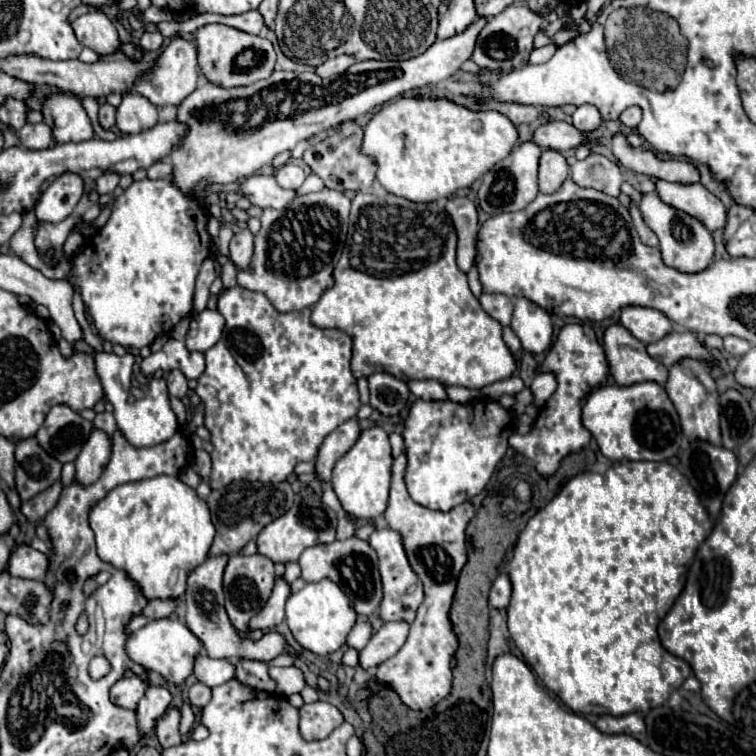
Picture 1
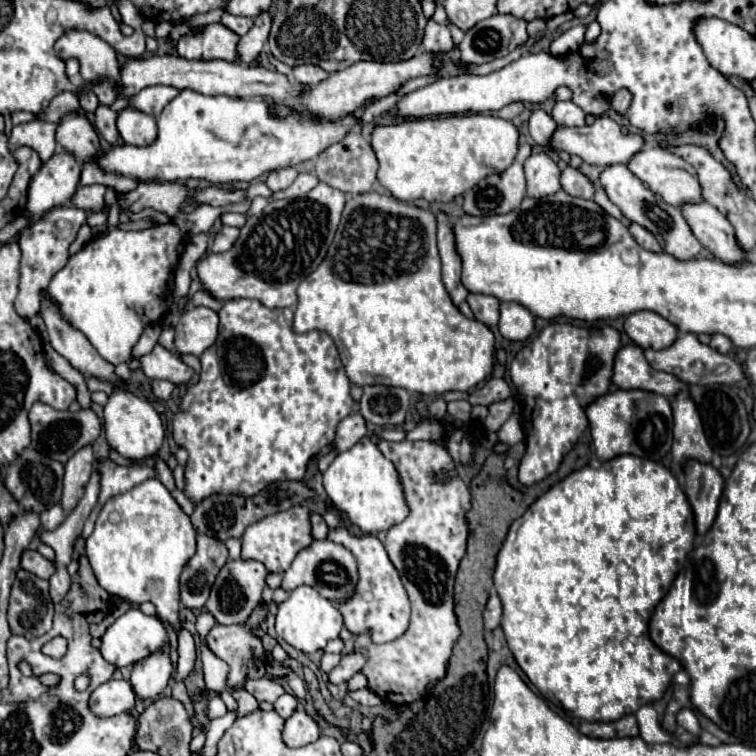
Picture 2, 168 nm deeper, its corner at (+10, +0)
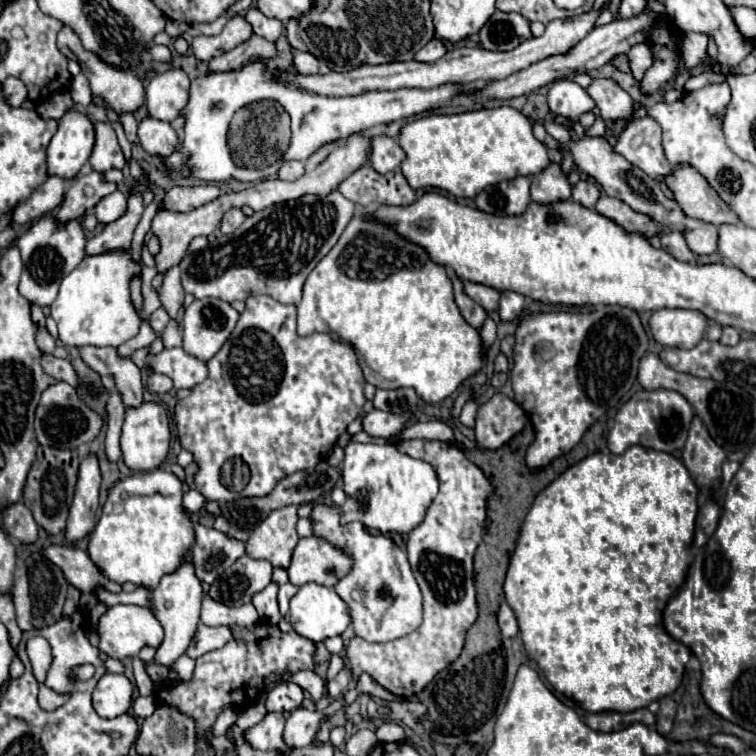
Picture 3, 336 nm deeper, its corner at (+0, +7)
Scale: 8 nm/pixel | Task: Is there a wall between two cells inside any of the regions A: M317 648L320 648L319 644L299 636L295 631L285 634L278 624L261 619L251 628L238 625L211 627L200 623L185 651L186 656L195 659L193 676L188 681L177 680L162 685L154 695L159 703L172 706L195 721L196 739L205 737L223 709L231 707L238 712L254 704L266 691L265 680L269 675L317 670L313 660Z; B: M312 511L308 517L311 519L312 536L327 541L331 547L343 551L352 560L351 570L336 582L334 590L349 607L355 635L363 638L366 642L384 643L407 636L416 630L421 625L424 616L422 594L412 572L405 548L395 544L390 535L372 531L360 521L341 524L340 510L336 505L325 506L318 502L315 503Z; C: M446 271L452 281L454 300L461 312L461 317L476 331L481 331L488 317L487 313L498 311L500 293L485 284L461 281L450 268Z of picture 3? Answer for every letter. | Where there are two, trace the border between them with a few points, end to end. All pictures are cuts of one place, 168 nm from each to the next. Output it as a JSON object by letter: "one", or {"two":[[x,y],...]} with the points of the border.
{"A":{"two":[[228,627],[231,634],[229,640],[221,647],[206,651],[195,659]]},"B":"one","C":{"two":[[462,281],[462,290],[487,312]]}}

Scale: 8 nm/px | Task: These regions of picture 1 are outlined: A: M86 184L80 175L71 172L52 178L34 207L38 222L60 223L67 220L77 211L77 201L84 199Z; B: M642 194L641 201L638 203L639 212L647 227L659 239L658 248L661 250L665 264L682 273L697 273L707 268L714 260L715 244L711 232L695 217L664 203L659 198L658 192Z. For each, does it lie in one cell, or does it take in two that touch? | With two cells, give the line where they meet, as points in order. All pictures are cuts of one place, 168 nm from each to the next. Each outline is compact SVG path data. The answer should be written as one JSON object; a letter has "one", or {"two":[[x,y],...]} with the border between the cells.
{"A":"one","B":"one"}

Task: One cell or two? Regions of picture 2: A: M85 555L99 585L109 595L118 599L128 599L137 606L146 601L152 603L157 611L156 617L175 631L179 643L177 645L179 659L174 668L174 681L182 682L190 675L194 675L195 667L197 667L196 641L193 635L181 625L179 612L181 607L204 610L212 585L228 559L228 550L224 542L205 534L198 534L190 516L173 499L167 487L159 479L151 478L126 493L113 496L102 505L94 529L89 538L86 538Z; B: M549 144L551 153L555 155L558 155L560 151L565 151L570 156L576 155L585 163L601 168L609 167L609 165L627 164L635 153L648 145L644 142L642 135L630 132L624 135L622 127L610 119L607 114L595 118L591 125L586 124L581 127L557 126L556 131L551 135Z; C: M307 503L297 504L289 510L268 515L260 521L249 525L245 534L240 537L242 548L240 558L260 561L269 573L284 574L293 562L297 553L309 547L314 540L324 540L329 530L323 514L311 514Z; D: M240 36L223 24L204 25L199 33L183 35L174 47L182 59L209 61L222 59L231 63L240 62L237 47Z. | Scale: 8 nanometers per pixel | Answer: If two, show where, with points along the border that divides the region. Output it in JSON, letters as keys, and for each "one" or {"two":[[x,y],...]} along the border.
{"A":{"two":[[198,534],[195,539],[195,552],[181,567],[179,603],[182,606]]},"B":"one","C":{"two":[[312,514],[309,520],[311,536],[314,539]]},"D":"one"}

